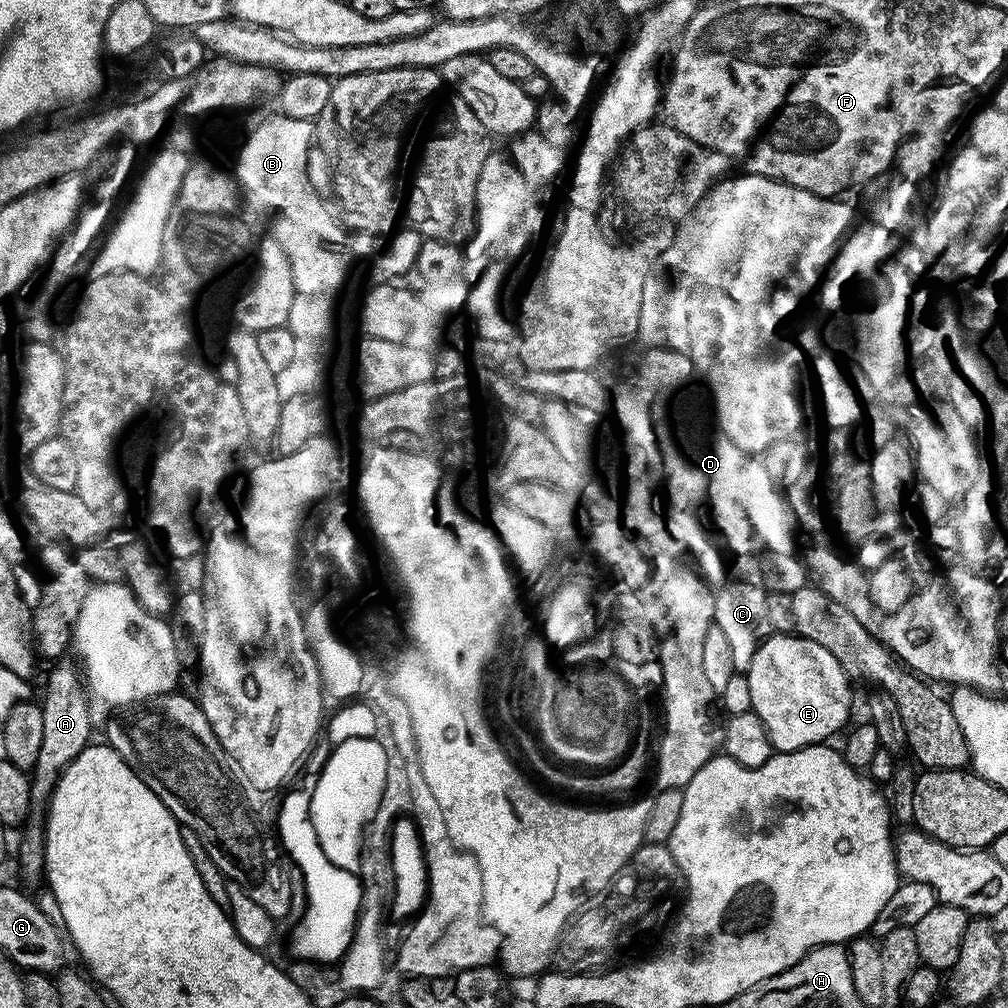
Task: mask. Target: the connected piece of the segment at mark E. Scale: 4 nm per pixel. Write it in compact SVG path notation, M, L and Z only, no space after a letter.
M769 635L756 647L746 675L750 688L751 711L755 712L762 722L776 752L793 752L811 744L831 741L831 736L849 723L853 685L834 654L830 654L830 650L825 650L823 646L818 646L818 642L810 642L801 636Z

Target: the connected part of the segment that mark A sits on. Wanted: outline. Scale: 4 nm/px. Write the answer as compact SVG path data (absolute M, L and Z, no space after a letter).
M60 662L48 676L48 685L44 688L44 700L39 701L42 710L42 750L38 750L38 762L32 767L32 812L45 811L52 791L56 789L56 780L61 772L82 750L87 748L92 736L92 712L86 685L81 673L70 665Z

